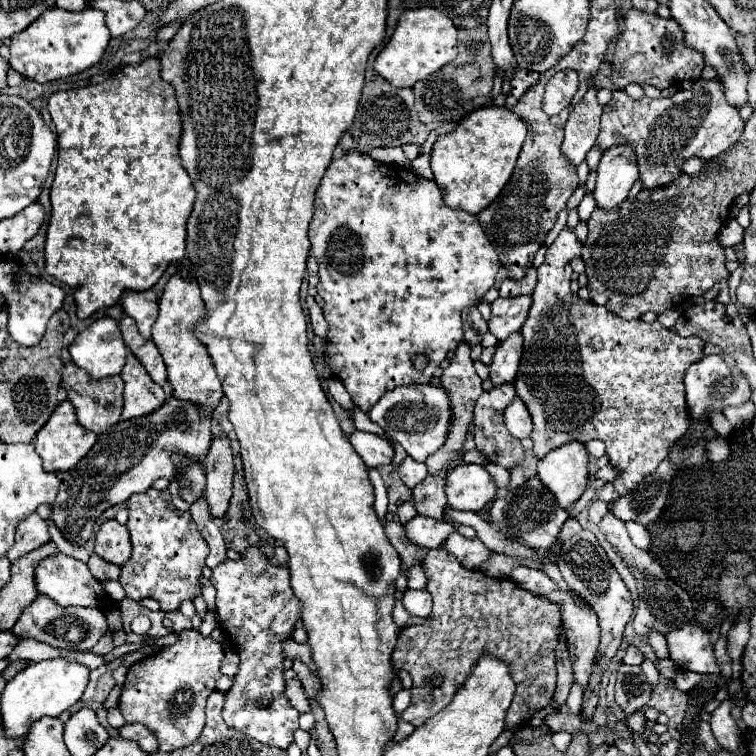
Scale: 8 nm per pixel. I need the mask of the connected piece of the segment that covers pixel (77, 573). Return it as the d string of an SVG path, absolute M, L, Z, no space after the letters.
M63 552L47 556L45 560L41 560L41 564L37 564L35 568L35 582L37 582L37 590L45 596L49 596L51 600L55 600L59 606L97 606L97 608L111 608L113 602L105 596L105 590L101 586L99 580L95 580L87 568L87 564L83 564L77 558L71 558Z

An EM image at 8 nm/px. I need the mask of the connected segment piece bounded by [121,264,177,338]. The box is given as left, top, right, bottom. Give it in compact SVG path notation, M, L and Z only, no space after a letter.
M171 264L155 288L149 288L145 292L125 292L121 296L121 306L125 316L131 316L137 322L137 328L145 338L151 338L151 324L155 322L159 310L159 292L175 272L177 264Z

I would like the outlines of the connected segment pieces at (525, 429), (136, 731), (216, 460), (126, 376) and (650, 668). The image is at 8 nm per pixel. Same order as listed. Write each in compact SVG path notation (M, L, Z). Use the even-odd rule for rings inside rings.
M515 396L515 400L505 410L505 426L519 440L529 438L531 434L531 416L519 396Z
M125 724L125 726L119 728L119 734L121 734L121 738L125 738L125 740L137 742L145 752L157 750L157 740L155 740L155 736L153 736L143 724Z
M215 436L205 458L207 476L207 502L209 512L215 518L223 518L229 508L235 462L231 452L231 442L227 436Z
M133 354L127 356L127 362L121 370L121 378L125 382L123 420L145 416L149 412L157 410L171 394L169 390L163 390L149 378L145 368Z
M645 658L643 660L643 664L641 664L641 668L643 668L643 672L645 672L645 676L647 676L647 682L651 684L651 686L657 686L657 678L659 678L659 670L657 670L657 666L649 660L649 658Z

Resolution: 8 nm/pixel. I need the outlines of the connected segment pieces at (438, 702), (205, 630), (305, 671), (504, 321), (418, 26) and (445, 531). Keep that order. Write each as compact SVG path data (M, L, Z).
M429 550L423 560L423 570L427 576L427 590L433 596L433 612L431 620L423 626L407 626L401 628L397 646L393 650L393 666L397 670L405 670L413 678L411 686L411 704L401 714L401 718L413 726L421 726L425 720L441 712L457 694L457 690L465 684L469 672L479 662L483 654L491 654L493 658L507 664L509 674L517 686L517 694L507 710L505 728L517 730L529 724L529 720L551 702L555 690L555 676L557 676L557 628L561 628L561 604L545 598L533 596L531 592L519 588L515 582L507 578L489 578L479 570L469 570L459 564L455 556L441 550Z
M207 612L207 616L203 618L203 624L201 624L201 628L199 628L199 634L209 636L217 626L219 626L219 624L217 624L217 616L215 616L215 612Z
M294 660L292 670L297 674L302 682L308 697L316 699L317 692L321 689L321 684L319 684L319 682L317 682L317 678L311 674L307 665L303 664L301 660Z
M517 296L517 298L497 298L491 308L491 320L489 324L489 332L497 338L497 340L505 340L509 334L519 332L521 324L527 318L531 306L531 296Z
M417 8L417 10L407 10L399 18L391 40L375 60L375 70L389 84L397 88L401 86L411 88L415 82L425 80L445 64L453 62L455 56L457 56L457 28L453 26L451 18L435 8Z
M415 516L413 520L403 524L407 532L407 540L425 548L441 548L445 542L445 536L455 532L455 526L449 522L439 522L431 520L425 516Z

